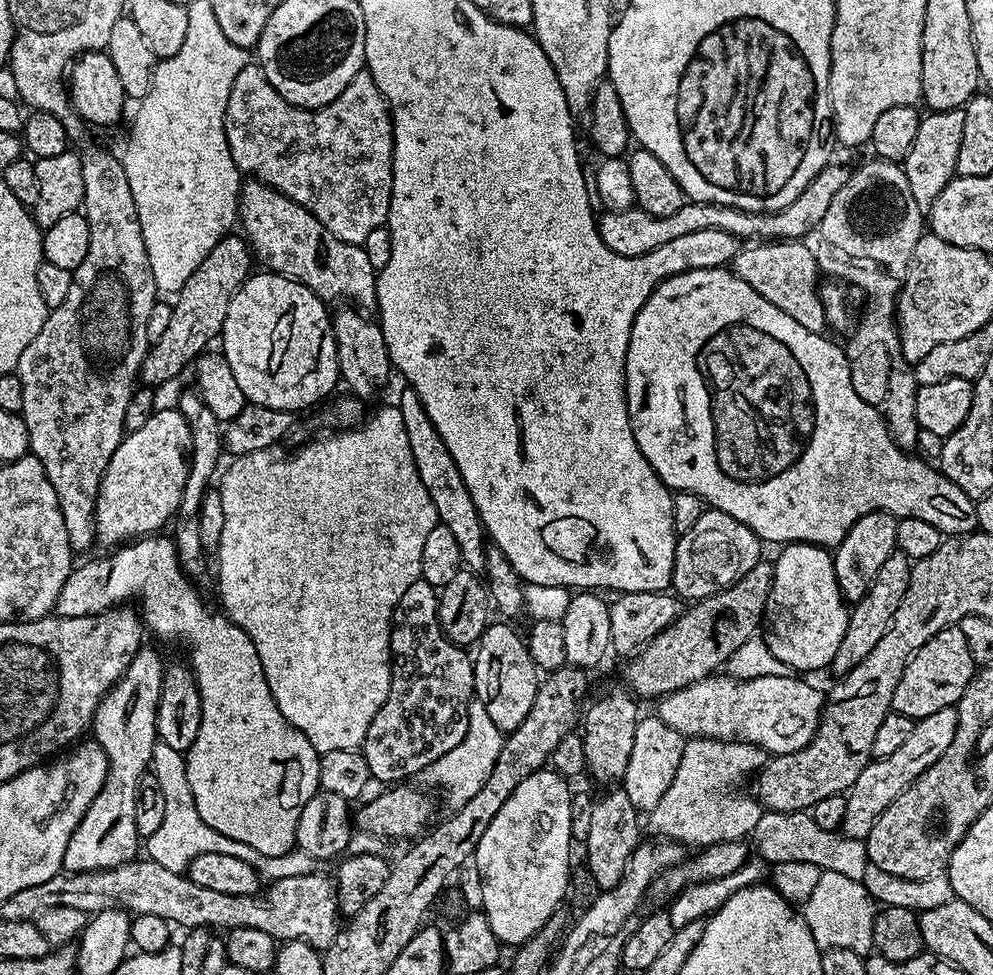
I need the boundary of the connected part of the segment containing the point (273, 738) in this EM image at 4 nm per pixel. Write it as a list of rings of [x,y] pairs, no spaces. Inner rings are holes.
[[[164,534],[139,537],[117,547],[111,554],[104,555],[108,556],[102,557],[100,561],[92,560],[89,564],[82,565],[81,568],[80,565],[73,567],[71,576],[68,577],[68,581],[65,582],[58,594],[58,602],[54,609],[55,615],[96,616],[100,612],[105,612],[108,608],[127,605],[137,596],[140,599],[138,608],[142,613],[143,623],[151,635],[153,632],[154,635],[161,636],[164,640],[181,640],[182,643],[189,644],[189,658],[187,657],[187,659],[190,661],[192,673],[196,676],[198,690],[202,698],[202,726],[198,726],[198,738],[194,738],[194,742],[188,747],[184,761],[186,762],[186,774],[190,782],[190,794],[194,794],[194,802],[198,806],[198,815],[202,817],[202,822],[206,822],[206,826],[210,826],[210,830],[218,830],[218,834],[226,834],[226,838],[234,838],[234,842],[246,842],[246,846],[254,846],[257,857],[284,856],[288,851],[293,851],[296,848],[296,827],[298,826],[298,818],[302,814],[302,806],[306,806],[306,802],[310,802],[310,798],[320,788],[318,766],[320,765],[321,753],[316,752],[314,746],[310,746],[308,739],[293,724],[286,722],[282,710],[278,710],[278,702],[274,702],[274,694],[270,694],[270,686],[266,682],[266,674],[262,670],[258,650],[254,650],[254,642],[250,642],[248,635],[233,620],[229,620],[223,611],[208,612],[203,598],[200,597],[203,596],[201,589],[197,588],[188,579],[188,576],[184,573],[184,567],[176,557],[175,543],[169,537],[167,540]]]

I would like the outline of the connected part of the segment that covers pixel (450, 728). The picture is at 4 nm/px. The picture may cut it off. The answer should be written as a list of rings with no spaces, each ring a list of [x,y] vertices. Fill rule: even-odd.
[[[418,579],[414,586],[406,589],[406,594],[398,598],[398,606],[392,615],[392,677],[390,690],[386,694],[386,702],[374,714],[374,722],[370,722],[370,730],[366,730],[366,738],[362,751],[366,758],[366,766],[370,766],[373,781],[381,785],[392,786],[404,782],[407,776],[419,777],[431,764],[438,762],[442,754],[450,754],[462,738],[466,738],[468,729],[468,705],[472,703],[475,693],[475,670],[473,657],[468,656],[463,647],[449,640],[442,630],[438,618],[440,605],[439,591],[430,586],[430,582]]]

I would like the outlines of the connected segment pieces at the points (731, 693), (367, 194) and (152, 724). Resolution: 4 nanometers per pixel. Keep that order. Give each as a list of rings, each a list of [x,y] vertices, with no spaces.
[[[713,674],[702,678],[698,682],[694,682],[690,686],[686,686],[677,692],[671,692],[669,696],[662,696],[658,701],[658,715],[662,722],[666,722],[666,726],[670,726],[674,730],[678,730],[678,734],[682,734],[685,738],[695,738],[698,736],[705,736],[708,740],[732,740],[744,741],[748,744],[754,744],[760,747],[767,754],[772,756],[781,756],[782,754],[794,754],[798,750],[802,750],[814,738],[814,734],[820,725],[820,715],[824,713],[824,702],[826,699],[823,691],[819,692],[812,684],[807,684],[807,679],[801,678],[796,674],[789,674],[786,676],[759,676],[753,680],[738,680],[735,676],[727,674]]]
[[[250,62],[238,73],[238,78],[234,78],[234,86],[230,86],[224,133],[230,154],[241,173],[261,180],[298,202],[298,206],[318,218],[318,222],[342,242],[363,245],[370,230],[387,225],[392,197],[392,113],[367,70],[359,72],[334,102],[309,110],[288,104],[286,98],[270,86],[259,63]]]
[[[140,647],[130,666],[126,666],[122,678],[96,708],[90,732],[108,759],[106,782],[102,782],[102,790],[98,790],[86,814],[82,814],[74,834],[70,834],[70,842],[66,842],[66,850],[62,854],[65,873],[122,866],[128,860],[137,859],[139,852],[136,851],[139,848],[141,851],[142,837],[138,834],[138,826],[134,826],[134,798],[138,782],[149,771],[152,751],[158,743],[156,711],[165,667],[166,660],[154,649]]]

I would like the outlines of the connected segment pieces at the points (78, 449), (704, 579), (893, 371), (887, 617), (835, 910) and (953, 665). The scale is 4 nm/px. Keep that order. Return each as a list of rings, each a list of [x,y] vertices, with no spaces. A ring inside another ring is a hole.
[[[92,144],[85,152],[79,153],[82,166],[82,186],[84,187],[84,203],[82,211],[86,222],[90,226],[90,250],[82,262],[72,273],[70,290],[65,301],[57,308],[51,309],[38,334],[34,334],[34,342],[22,350],[22,358],[16,363],[15,375],[22,382],[22,415],[28,431],[28,447],[31,455],[42,462],[46,470],[46,478],[50,478],[50,486],[54,486],[54,494],[58,494],[58,506],[62,510],[62,518],[66,522],[66,534],[70,538],[73,553],[80,554],[88,547],[96,544],[96,503],[102,486],[102,478],[106,474],[106,466],[110,466],[110,458],[114,458],[114,450],[123,442],[126,435],[124,423],[126,422],[126,408],[130,406],[132,393],[138,387],[140,367],[146,358],[150,341],[146,334],[146,322],[150,318],[150,310],[158,303],[158,289],[154,282],[154,274],[150,274],[150,258],[146,254],[146,242],[142,242],[142,226],[138,222],[138,210],[134,206],[134,194],[130,194],[130,182],[126,182],[124,161],[119,155],[107,152],[104,148]]]
[[[708,508],[702,518],[694,522],[691,530],[679,533],[671,591],[684,602],[695,602],[720,592],[738,582],[750,570],[754,570],[756,564],[761,563],[760,547],[762,541],[752,533],[750,526],[738,522],[738,518],[730,518],[730,514],[722,510]]]
[[[872,158],[869,164],[862,165],[857,172],[855,169],[849,175],[846,186],[842,186],[842,190],[834,194],[834,202],[830,202],[830,207],[814,233],[817,269],[823,275],[825,272],[828,278],[839,278],[845,285],[853,284],[854,287],[861,288],[876,307],[873,312],[868,312],[861,318],[856,329],[851,329],[852,337],[849,338],[848,344],[846,343],[850,378],[854,382],[854,390],[858,390],[858,398],[878,409],[897,446],[905,450],[915,449],[912,447],[915,446],[916,439],[921,439],[922,436],[914,412],[918,385],[913,369],[905,360],[904,351],[900,349],[900,329],[894,319],[892,307],[897,303],[898,293],[904,286],[908,269],[912,267],[914,246],[925,232],[925,213],[918,206],[918,202],[914,202],[914,194],[910,190],[910,182],[906,182],[903,167],[891,160]]]
[[[900,551],[892,552],[890,558],[886,558],[886,562],[882,562],[882,570],[878,570],[878,574],[872,579],[872,585],[868,587],[866,594],[861,600],[857,600],[851,605],[846,634],[842,634],[842,643],[838,646],[838,654],[834,654],[830,665],[833,677],[845,676],[847,672],[854,670],[854,666],[858,666],[858,662],[862,662],[862,658],[866,658],[866,654],[870,654],[870,650],[874,650],[874,646],[878,646],[878,641],[891,626],[894,614],[906,594],[912,565],[913,561],[909,560],[907,556],[903,556]]]
[[[821,871],[816,887],[802,906],[807,928],[821,950],[852,950],[866,956],[873,951],[873,924],[878,911],[866,884],[834,871]]]
[[[960,627],[942,630],[934,634],[934,638],[930,638],[930,642],[926,642],[926,646],[919,648],[910,658],[902,674],[902,682],[898,682],[898,690],[894,690],[892,711],[917,721],[934,714],[934,710],[953,707],[959,704],[960,696],[967,690],[973,675],[970,646]]]

